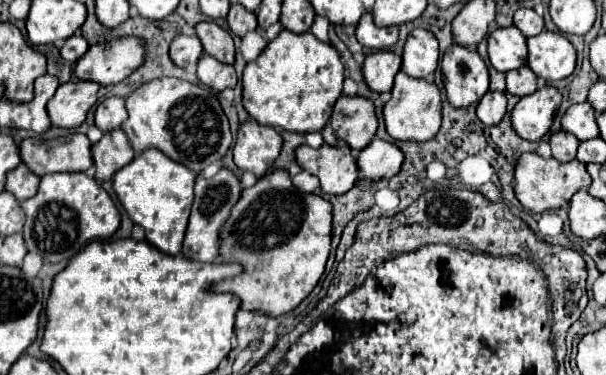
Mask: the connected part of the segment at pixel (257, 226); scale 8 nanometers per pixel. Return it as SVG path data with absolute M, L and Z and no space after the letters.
M271 170L269 174L261 176L255 186L243 190L241 200L231 210L231 216L221 232L221 260L239 262L245 270L237 278L213 284L213 290L239 296L243 310L263 310L269 316L281 316L291 312L295 306L299 306L303 298L309 296L325 270L331 252L331 222L333 206L325 198L299 192L293 186L287 170Z

